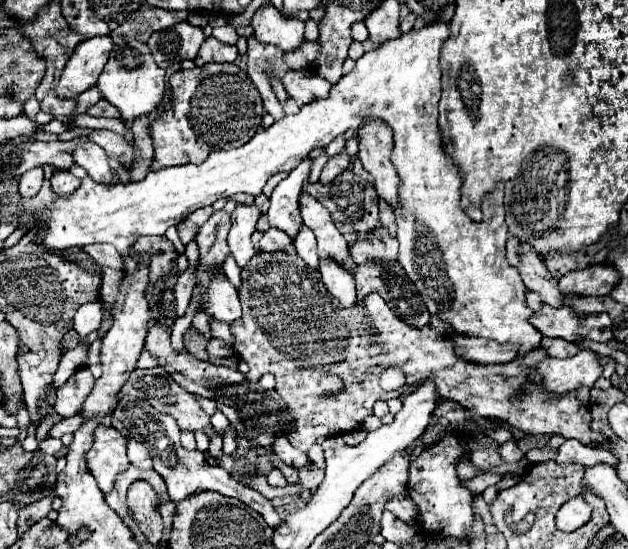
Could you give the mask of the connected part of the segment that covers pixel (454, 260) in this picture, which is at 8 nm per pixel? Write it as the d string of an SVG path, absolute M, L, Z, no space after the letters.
M434 21L430 25L424 25L420 31L412 29L394 41L386 41L386 45L374 47L356 61L350 73L346 73L336 85L332 85L330 95L326 99L318 99L310 105L304 105L296 115L286 115L268 129L258 129L256 135L238 149L210 153L210 157L200 165L178 165L160 171L150 171L142 181L126 185L100 185L90 177L84 177L80 189L68 197L52 193L50 183L46 181L34 199L22 199L20 205L28 213L38 213L40 225L46 223L46 231L42 229L38 241L52 251L84 247L90 243L112 243L120 253L124 253L138 237L164 235L168 227L178 225L186 215L194 213L200 207L212 205L222 197L232 197L236 193L258 197L262 193L262 187L274 173L294 169L296 165L300 165L302 159L308 157L314 147L326 147L334 137L346 133L350 127L358 129L366 117L380 117L394 129L392 163L400 177L400 203L398 209L394 209L400 241L400 265L418 287L432 315L438 315L440 319L448 321L458 333L464 333L468 337L486 337L498 343L518 343L520 355L524 355L540 345L542 333L528 323L532 311L526 307L526 287L522 285L518 269L508 265L504 257L504 245L508 239L508 225L504 221L504 185L500 181L494 191L490 191L482 199L482 221L472 221L460 205L460 169L454 165L454 161L450 161L442 147L442 133L438 129L442 71L438 59L446 37L450 37L450 25L444 21Z

